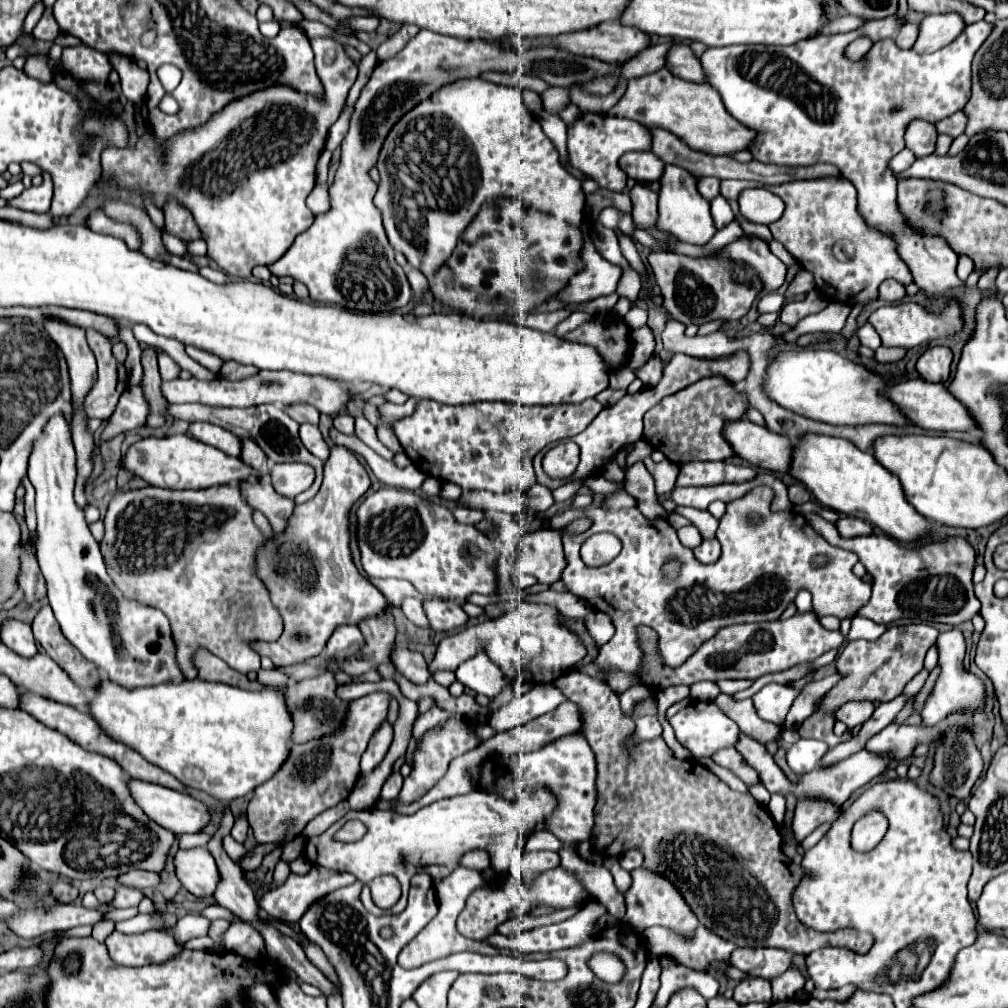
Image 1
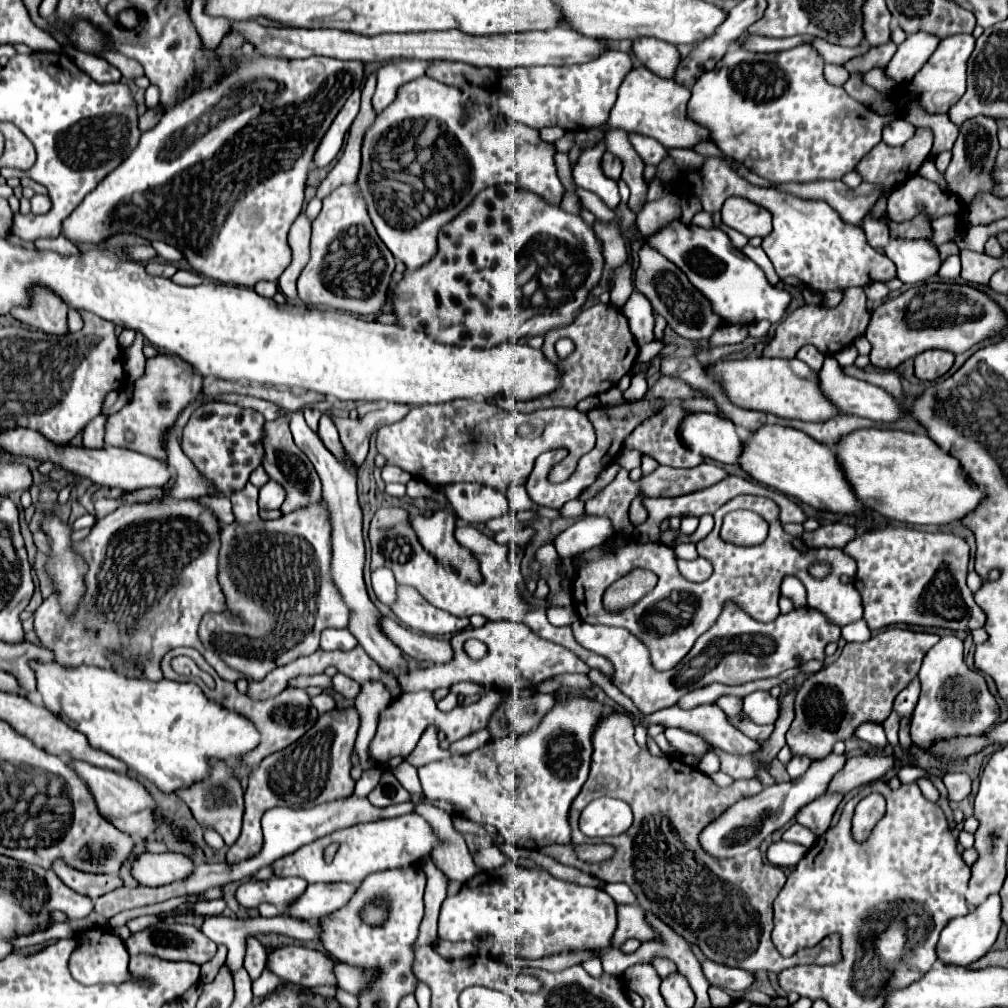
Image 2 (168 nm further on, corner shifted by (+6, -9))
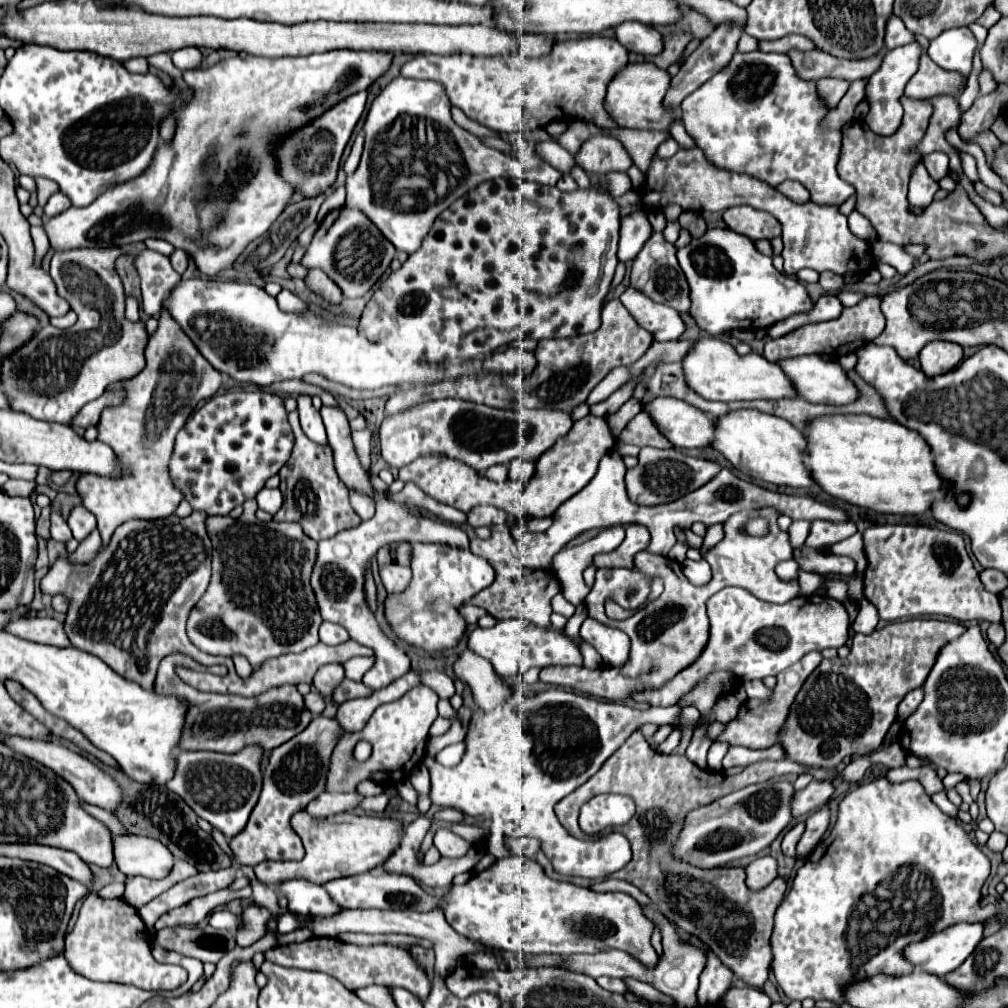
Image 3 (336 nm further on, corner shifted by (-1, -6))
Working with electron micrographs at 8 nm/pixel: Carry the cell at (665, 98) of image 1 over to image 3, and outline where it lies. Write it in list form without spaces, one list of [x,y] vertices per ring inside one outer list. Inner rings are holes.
[[[627,63],[611,81],[605,93],[605,109],[609,111],[611,119],[619,127],[629,129],[655,129],[667,131],[671,121],[675,119],[675,111],[665,109],[663,95],[669,89],[669,75],[667,71],[655,67],[653,63]]]

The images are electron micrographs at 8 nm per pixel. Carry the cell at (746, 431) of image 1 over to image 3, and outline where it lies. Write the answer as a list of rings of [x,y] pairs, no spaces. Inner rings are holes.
[[[655,397],[647,401],[643,409],[647,415],[653,417],[653,421],[657,423],[657,429],[661,429],[661,435],[665,435],[669,443],[673,443],[673,447],[691,449],[691,447],[705,447],[711,443],[713,421],[707,415],[703,415],[697,407],[691,407],[689,403],[683,403],[673,397]]]

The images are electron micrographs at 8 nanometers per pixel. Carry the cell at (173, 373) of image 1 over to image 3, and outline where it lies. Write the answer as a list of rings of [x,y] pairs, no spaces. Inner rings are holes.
[[[161,311],[159,327],[147,343],[147,365],[133,379],[111,383],[107,391],[123,389],[125,399],[119,405],[101,411],[97,429],[101,443],[113,447],[113,453],[131,473],[125,479],[101,479],[101,475],[81,475],[75,489],[99,523],[101,547],[109,543],[113,531],[129,519],[161,519],[175,513],[183,495],[169,479],[169,459],[175,435],[185,425],[199,401],[205,401],[221,387],[221,373],[197,351],[193,341]]]

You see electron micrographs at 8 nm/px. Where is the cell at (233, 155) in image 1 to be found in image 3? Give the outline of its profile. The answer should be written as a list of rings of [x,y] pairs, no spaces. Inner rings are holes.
[[[327,51],[309,57],[299,55],[279,59],[247,55],[245,59],[223,59],[209,69],[185,71],[183,79],[187,85],[193,85],[195,97],[177,119],[175,141],[161,143],[151,167],[137,179],[105,191],[87,207],[69,207],[61,215],[47,219],[43,227],[49,235],[51,249],[107,249],[157,237],[187,251],[195,259],[197,269],[205,275],[215,275],[217,271],[231,267],[243,249],[273,225],[293,195],[293,187],[277,175],[275,157],[271,155],[279,137],[313,121],[341,99],[365,91],[389,69],[393,57],[395,55],[389,51]]]

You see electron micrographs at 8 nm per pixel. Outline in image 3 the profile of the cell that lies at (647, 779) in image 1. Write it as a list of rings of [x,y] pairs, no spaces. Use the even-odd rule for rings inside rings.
[[[635,731],[619,749],[617,753],[577,791],[569,793],[561,803],[557,803],[557,811],[561,811],[561,823],[567,831],[579,831],[577,815],[579,807],[589,801],[597,793],[621,793],[629,795],[637,801],[637,813],[633,815],[629,827],[623,827],[623,835],[631,843],[633,857],[621,869],[621,879],[639,887],[653,903],[657,903],[659,911],[677,923],[679,929],[697,935],[719,959],[721,963],[733,971],[737,979],[747,983],[749,987],[761,989],[771,971],[771,929],[773,929],[773,915],[777,905],[781,903],[787,883],[777,877],[761,891],[751,891],[745,885],[745,869],[697,869],[689,863],[677,861],[671,857],[669,849],[673,847],[683,819],[689,811],[709,805],[715,799],[743,789],[751,783],[769,781],[773,777],[783,775],[801,775],[809,773],[813,779],[835,779],[835,771],[827,769],[813,769],[805,765],[797,765],[789,759],[781,761],[761,761],[745,767],[737,775],[713,773],[707,769],[699,769],[687,757],[679,755],[665,755],[657,753],[639,731]]]

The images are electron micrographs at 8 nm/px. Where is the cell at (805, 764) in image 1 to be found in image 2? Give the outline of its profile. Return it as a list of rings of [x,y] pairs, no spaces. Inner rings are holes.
[[[792,756],[792,760],[786,764],[786,770],[790,774],[790,778],[800,778],[810,766],[810,758],[802,758],[802,756]]]

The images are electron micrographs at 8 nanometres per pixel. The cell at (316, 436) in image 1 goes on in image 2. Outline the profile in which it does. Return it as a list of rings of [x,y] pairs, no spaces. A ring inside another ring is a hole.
[[[294,412],[290,420],[290,430],[294,436],[296,446],[308,456],[308,460],[314,464],[320,480],[322,480],[322,494],[328,502],[330,518],[332,518],[332,576],[334,582],[344,598],[344,602],[350,606],[352,616],[350,616],[350,632],[356,636],[358,644],[366,650],[366,654],[384,670],[392,672],[396,678],[410,674],[410,666],[402,652],[386,638],[382,636],[378,628],[378,608],[370,602],[362,578],[362,568],[364,568],[364,542],[362,542],[362,512],[358,506],[358,496],[356,496],[356,476],[326,450],[322,440],[308,428],[302,412]]]

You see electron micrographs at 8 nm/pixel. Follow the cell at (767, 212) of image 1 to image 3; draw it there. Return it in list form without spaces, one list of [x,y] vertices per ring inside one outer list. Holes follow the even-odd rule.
[[[731,207],[723,213],[723,221],[729,229],[747,235],[753,241],[773,239],[781,235],[781,225],[773,215],[751,207]]]

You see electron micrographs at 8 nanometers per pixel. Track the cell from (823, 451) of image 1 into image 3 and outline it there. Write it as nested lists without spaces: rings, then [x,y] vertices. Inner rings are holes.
[[[757,409],[731,411],[729,415],[723,415],[723,419],[715,419],[711,447],[717,449],[737,471],[753,479],[791,487],[813,485],[807,465],[803,463],[805,435],[781,417],[767,415]]]

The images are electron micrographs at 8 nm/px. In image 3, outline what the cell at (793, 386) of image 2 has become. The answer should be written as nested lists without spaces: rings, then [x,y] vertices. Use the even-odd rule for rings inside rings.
[[[701,337],[689,349],[689,355],[681,361],[685,383],[709,401],[751,401],[751,399],[781,399],[797,397],[793,383],[785,377],[779,365],[769,363],[757,353],[739,355],[727,341],[719,337]]]

